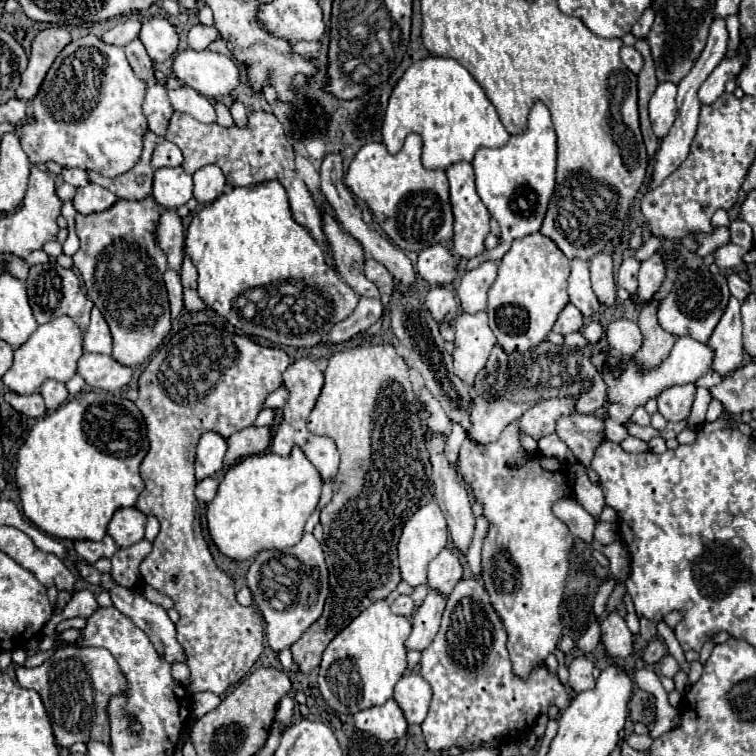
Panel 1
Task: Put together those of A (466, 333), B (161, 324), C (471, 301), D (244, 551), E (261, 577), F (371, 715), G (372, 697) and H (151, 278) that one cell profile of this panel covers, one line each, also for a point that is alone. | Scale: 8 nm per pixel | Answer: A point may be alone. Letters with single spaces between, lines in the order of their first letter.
A
B H
C
D
E
F
G

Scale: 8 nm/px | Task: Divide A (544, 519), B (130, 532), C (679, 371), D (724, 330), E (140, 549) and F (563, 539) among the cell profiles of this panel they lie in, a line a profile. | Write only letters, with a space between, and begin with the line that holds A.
A F
B
C
D
E

